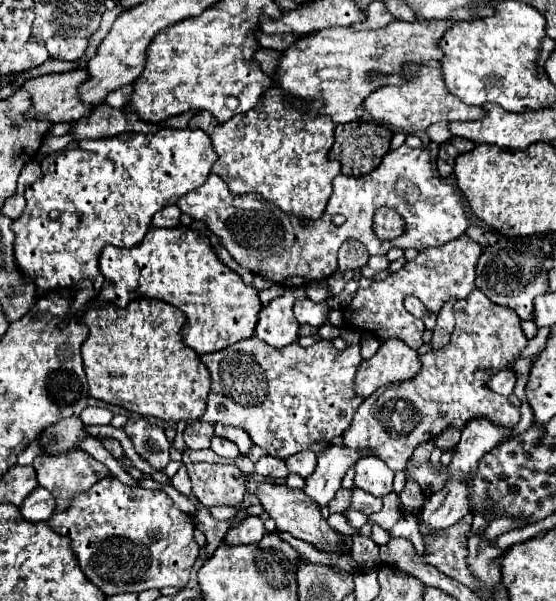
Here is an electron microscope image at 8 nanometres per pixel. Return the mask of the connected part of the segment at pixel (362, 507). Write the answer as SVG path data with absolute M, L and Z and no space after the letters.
M353 488L353 494L351 494L351 508L353 510L359 510L367 516L375 514L381 510L381 498L375 498L371 496L369 492L361 490L361 488Z

